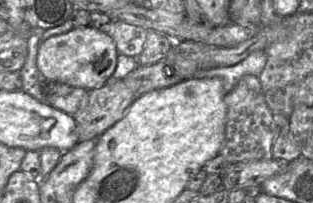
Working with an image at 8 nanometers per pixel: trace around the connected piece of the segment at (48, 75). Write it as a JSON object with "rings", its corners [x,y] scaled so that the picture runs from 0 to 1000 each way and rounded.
{"rings":[[[278,128],[166,177],[131,207],[118,261],[118,335],[147,399],[182,399],[275,443],[332,424],[355,399],[374,325],[367,202],[310,138]]]}

